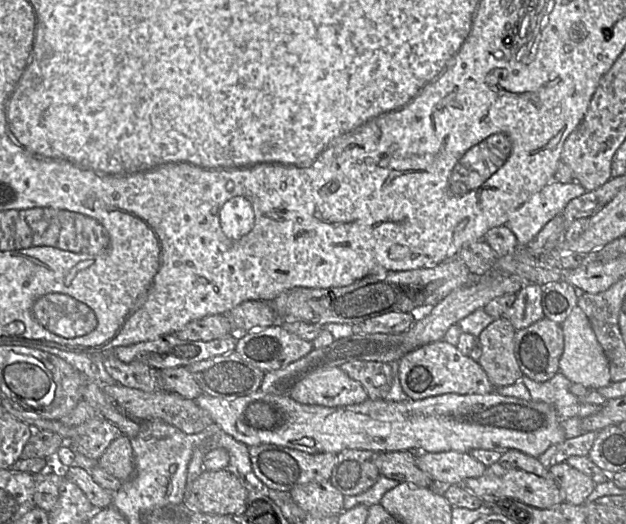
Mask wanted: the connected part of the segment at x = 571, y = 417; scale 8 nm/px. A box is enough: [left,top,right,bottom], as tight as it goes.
[523,372,601,439]

